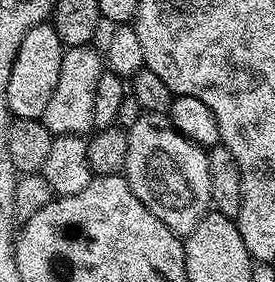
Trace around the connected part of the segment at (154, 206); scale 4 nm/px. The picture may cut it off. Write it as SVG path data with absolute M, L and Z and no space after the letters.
M143 112L140 119L128 130L128 155L126 156L126 168L124 176L126 182L132 187L136 199L160 219L171 231L179 235L190 233L200 223L200 219L206 216L211 208L210 176L208 175L208 159L206 149L200 145L194 145L180 131L174 129L169 116L161 113Z

